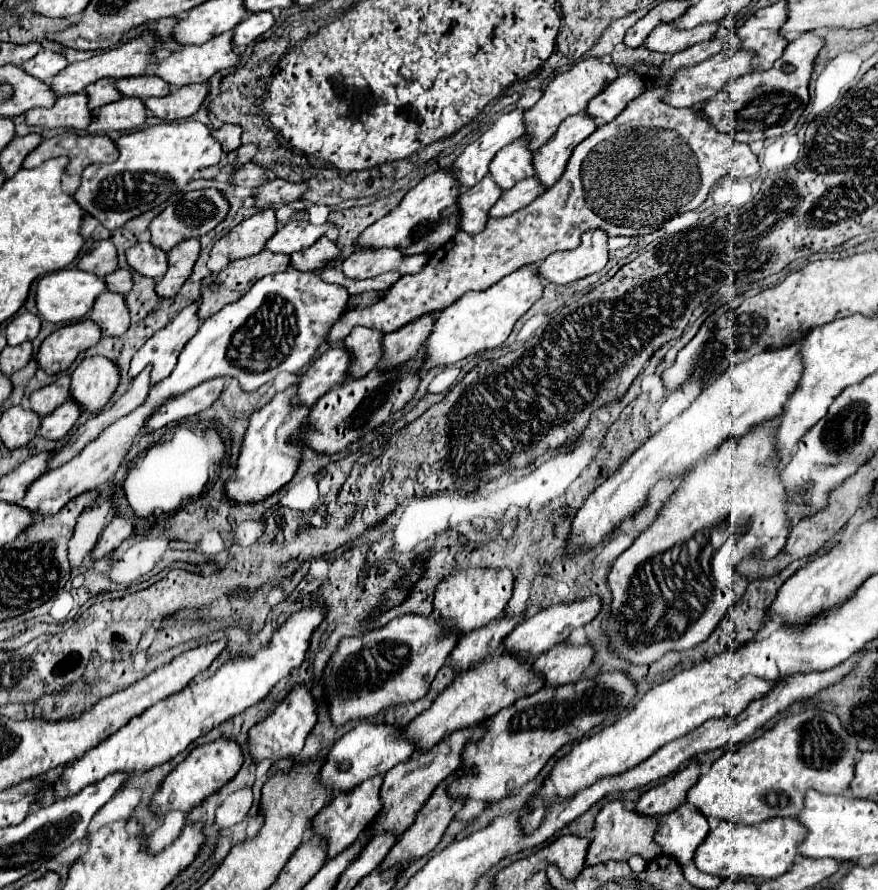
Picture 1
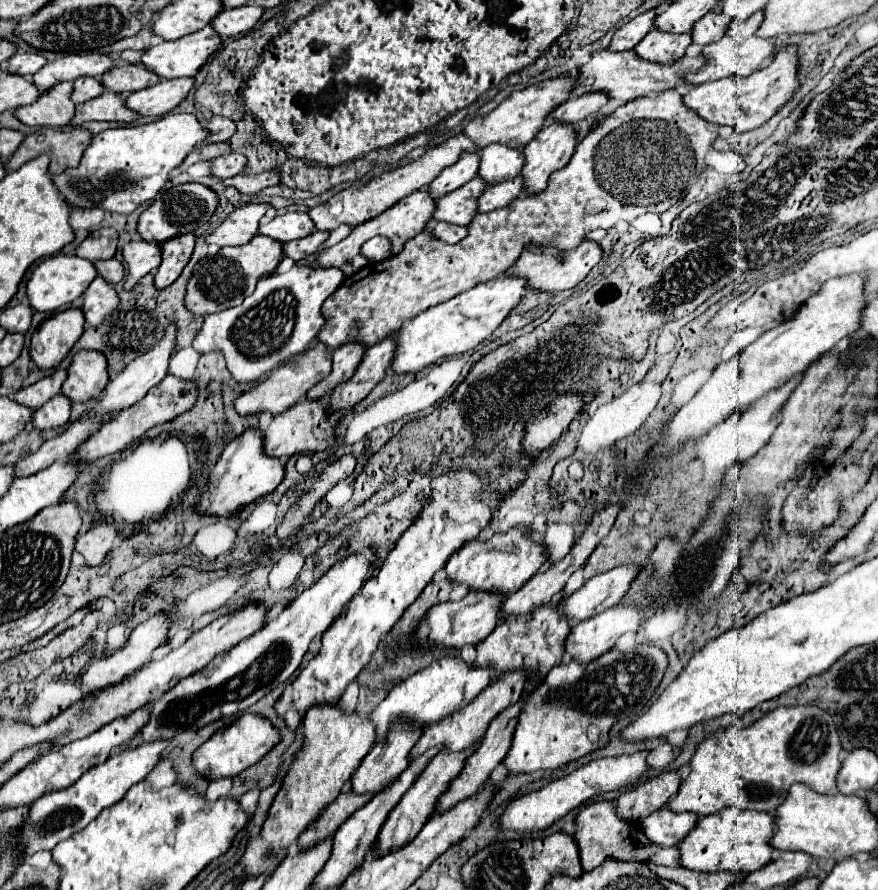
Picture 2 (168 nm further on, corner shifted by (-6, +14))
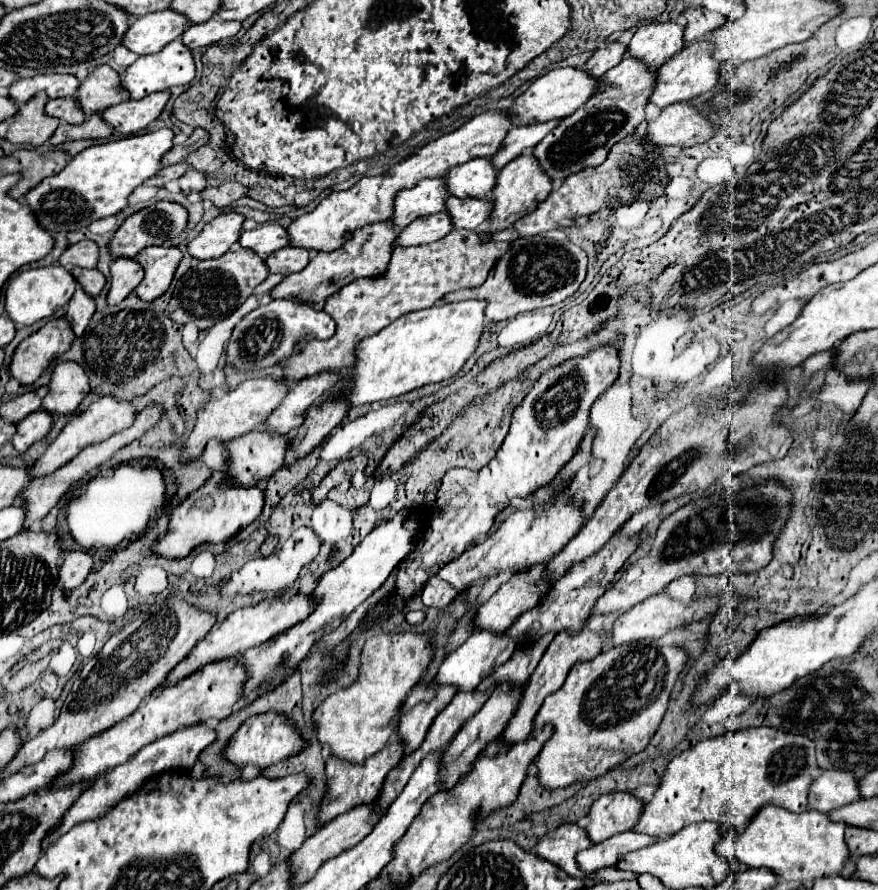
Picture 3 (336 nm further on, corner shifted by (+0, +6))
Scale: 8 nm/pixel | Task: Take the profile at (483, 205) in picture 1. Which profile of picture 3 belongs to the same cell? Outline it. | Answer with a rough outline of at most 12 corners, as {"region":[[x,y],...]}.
{"region":[[449,212],[421,216],[401,230],[395,244],[417,246],[453,230]]}

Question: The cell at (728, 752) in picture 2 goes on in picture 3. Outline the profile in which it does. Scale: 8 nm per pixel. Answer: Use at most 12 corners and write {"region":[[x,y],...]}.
{"region":[[759,726],[669,762],[633,830],[809,806],[815,740]]}

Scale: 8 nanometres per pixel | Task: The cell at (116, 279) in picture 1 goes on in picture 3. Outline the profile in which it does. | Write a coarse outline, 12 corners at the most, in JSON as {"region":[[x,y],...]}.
{"region":[[73,268],[75,280],[87,294],[103,290],[105,276],[97,268]]}

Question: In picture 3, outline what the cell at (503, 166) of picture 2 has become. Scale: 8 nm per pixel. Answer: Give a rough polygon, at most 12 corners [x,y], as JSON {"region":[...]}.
{"region":[[491,158],[447,174],[457,198],[487,198],[497,180]]}

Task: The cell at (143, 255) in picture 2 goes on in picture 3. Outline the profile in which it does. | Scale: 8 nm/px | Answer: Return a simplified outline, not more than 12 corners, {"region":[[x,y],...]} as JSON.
{"region":[[135,258],[111,262],[109,304],[123,302],[143,280]]}

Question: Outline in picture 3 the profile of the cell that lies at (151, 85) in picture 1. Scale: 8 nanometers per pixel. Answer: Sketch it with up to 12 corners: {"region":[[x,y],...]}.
{"region":[[111,66],[93,70],[77,90],[87,116],[117,102],[129,92]]}

